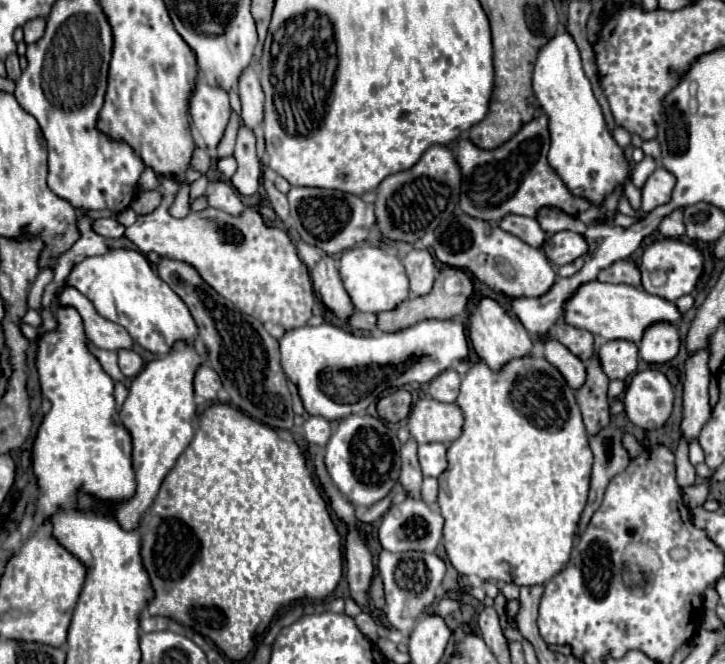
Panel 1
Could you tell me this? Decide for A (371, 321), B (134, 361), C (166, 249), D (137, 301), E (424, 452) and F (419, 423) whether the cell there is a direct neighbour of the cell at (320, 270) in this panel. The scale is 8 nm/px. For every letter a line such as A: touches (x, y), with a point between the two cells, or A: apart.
A: touches (349, 319)
B: apart
C: touches (313, 287)
D: apart
E: apart
F: apart

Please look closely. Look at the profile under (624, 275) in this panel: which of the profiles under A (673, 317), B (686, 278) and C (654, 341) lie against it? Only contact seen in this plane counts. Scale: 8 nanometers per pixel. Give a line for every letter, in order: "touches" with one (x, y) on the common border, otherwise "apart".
A: touches (618, 283)
B: touches (640, 276)
C: apart

